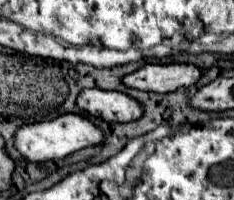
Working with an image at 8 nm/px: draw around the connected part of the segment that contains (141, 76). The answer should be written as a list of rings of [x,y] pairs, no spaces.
[[[146,64],[134,74],[128,74],[124,78],[124,84],[138,90],[172,88],[172,90],[156,90],[160,94],[168,94],[178,88],[188,88],[196,84],[200,76],[202,70],[194,64]]]

